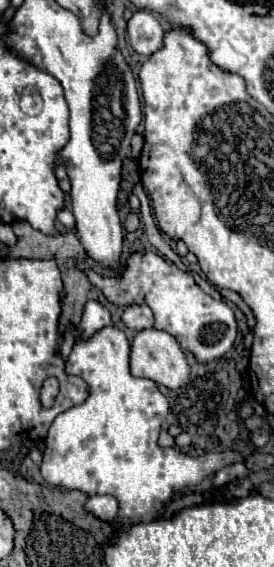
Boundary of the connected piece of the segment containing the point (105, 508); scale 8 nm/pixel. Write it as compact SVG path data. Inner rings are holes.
M95 495L95 497L89 497L87 503L83 505L83 509L91 515L95 515L97 519L103 519L103 521L115 521L117 517L117 501L109 495Z

